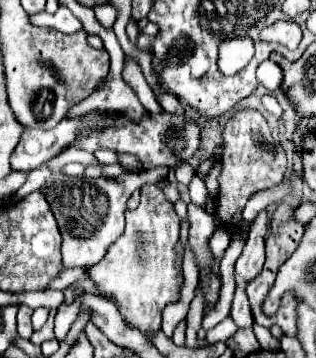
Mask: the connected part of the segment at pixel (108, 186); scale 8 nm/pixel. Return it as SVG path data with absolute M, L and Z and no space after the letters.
M156 167L142 174L125 174L119 178L85 178L85 176L63 176L55 172L41 188L51 204L53 216L63 236L63 266L65 268L89 268L103 260L109 246L123 234L125 206L133 190L147 183L157 183L167 176L168 167Z

